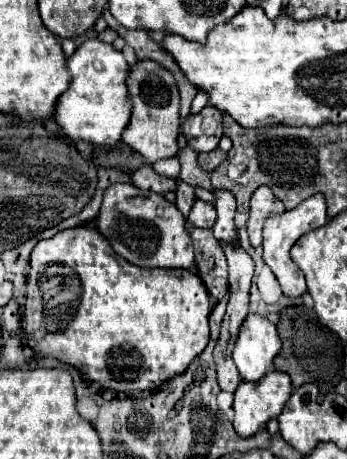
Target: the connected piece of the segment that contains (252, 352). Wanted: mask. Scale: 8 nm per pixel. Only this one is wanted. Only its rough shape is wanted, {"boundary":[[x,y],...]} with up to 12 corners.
{"boundary":[[265,316],[239,328],[233,362],[257,382],[273,366],[281,338]]}

